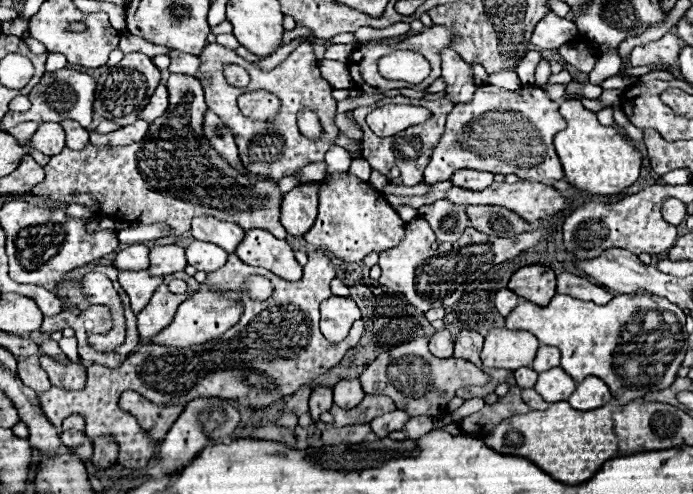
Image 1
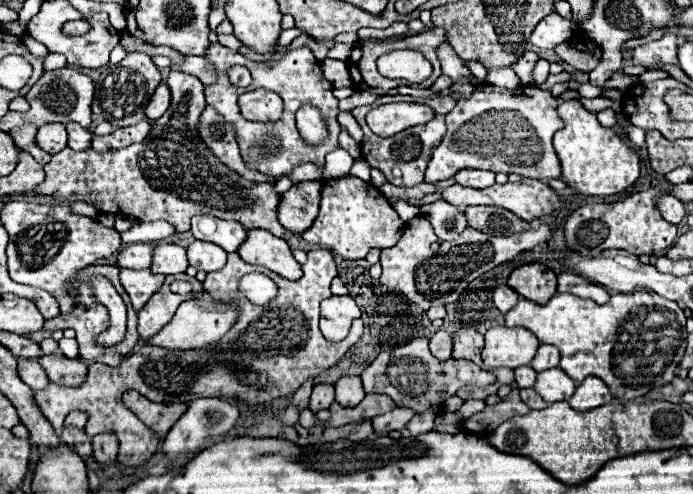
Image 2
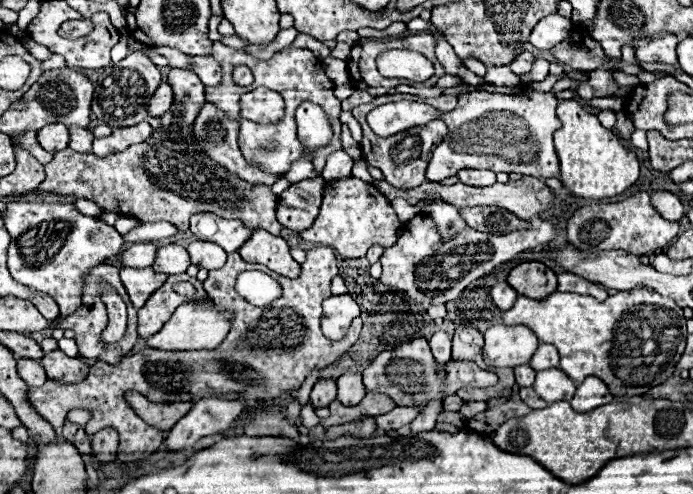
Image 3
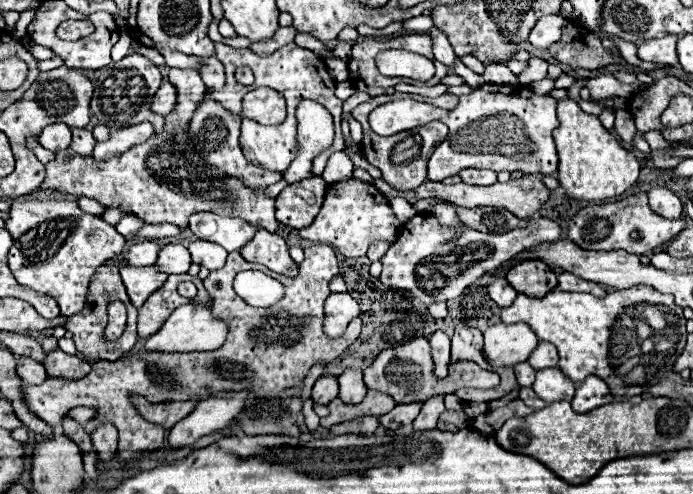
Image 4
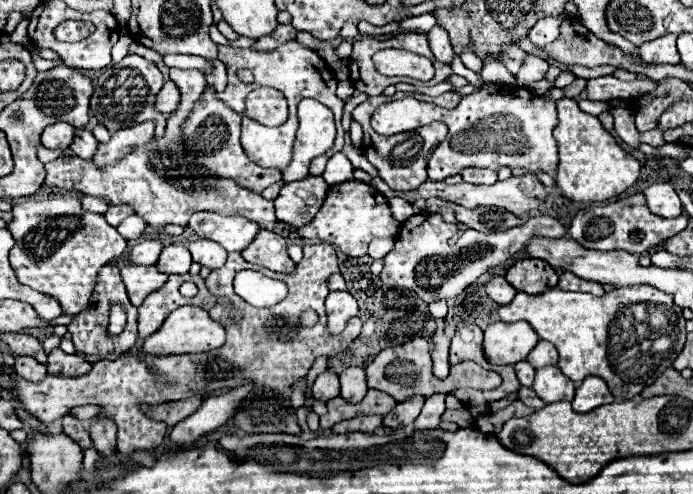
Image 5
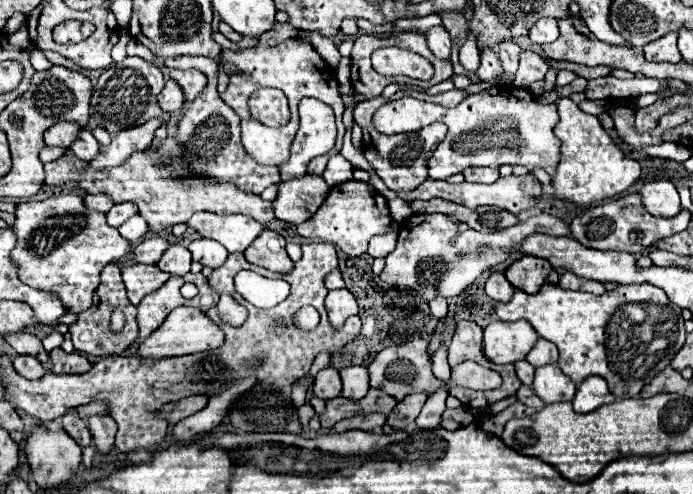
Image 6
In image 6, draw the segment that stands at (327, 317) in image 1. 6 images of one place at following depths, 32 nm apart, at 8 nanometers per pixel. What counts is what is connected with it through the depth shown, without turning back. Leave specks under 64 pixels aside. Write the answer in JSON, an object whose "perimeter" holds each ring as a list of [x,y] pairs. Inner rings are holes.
{"perimeter":[[[330,290],[326,296],[326,312],[332,328],[342,328],[348,316],[358,314],[356,298],[348,290]]]}

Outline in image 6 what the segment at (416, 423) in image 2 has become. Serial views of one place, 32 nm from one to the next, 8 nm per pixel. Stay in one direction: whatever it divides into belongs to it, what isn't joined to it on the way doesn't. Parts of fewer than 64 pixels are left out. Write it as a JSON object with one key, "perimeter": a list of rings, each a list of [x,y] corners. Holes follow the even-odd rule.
{"perimeter":[[[444,390],[430,394],[420,416],[416,418],[416,426],[422,430],[436,428],[442,422],[442,414],[446,410],[446,398],[448,398],[448,392],[444,392]]]}

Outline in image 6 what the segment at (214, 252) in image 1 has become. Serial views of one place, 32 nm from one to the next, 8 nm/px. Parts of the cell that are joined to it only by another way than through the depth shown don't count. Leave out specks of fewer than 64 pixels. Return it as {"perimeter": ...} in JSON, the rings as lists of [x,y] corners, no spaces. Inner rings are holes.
{"perimeter":[[[200,238],[190,242],[188,250],[192,252],[194,262],[200,262],[202,266],[210,266],[210,268],[220,268],[220,264],[224,264],[228,256],[226,248],[210,238]]]}

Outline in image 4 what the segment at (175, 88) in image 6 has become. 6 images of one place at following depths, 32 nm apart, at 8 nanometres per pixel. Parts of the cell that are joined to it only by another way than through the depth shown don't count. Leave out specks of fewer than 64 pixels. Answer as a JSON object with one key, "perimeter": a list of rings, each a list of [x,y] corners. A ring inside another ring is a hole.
{"perimeter":[[[164,82],[160,86],[160,92],[156,92],[154,100],[152,100],[152,112],[154,114],[168,114],[176,104],[176,90],[170,82]]]}

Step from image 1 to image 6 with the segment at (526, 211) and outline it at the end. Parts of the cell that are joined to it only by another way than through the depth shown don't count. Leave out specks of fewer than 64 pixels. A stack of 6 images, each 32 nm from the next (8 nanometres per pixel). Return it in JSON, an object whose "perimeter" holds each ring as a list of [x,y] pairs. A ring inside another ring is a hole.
{"perimeter":[[[376,174],[370,176],[370,186],[374,186],[382,196],[386,196],[388,200],[394,198],[404,198],[408,202],[420,198],[420,200],[428,200],[428,198],[442,198],[442,200],[452,200],[456,204],[464,204],[466,208],[478,208],[480,204],[492,204],[492,206],[498,206],[498,208],[504,208],[512,214],[520,214],[524,210],[530,210],[538,204],[538,200],[544,196],[544,190],[542,190],[542,184],[532,176],[532,174],[526,174],[526,176],[508,176],[508,178],[498,178],[494,184],[472,184],[472,182],[462,182],[462,184],[448,184],[444,180],[426,180],[424,184],[420,184],[420,188],[409,192],[396,192],[390,190]]]}

